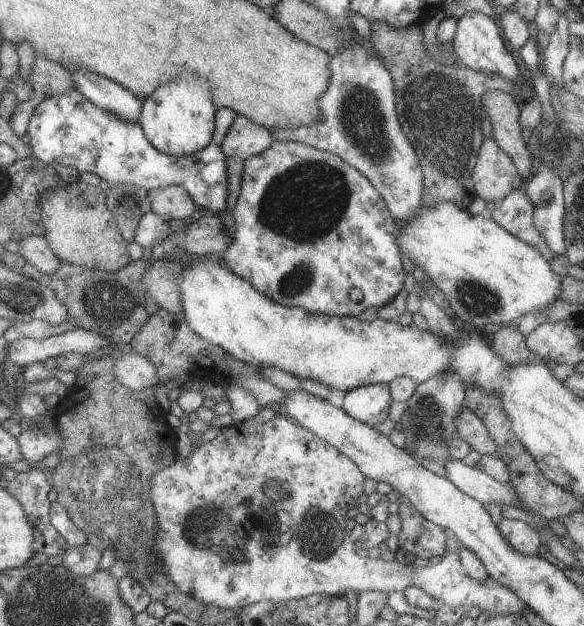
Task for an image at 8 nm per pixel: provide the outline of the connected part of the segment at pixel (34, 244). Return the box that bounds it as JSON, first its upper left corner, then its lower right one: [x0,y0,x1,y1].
[16,236,61,274]

